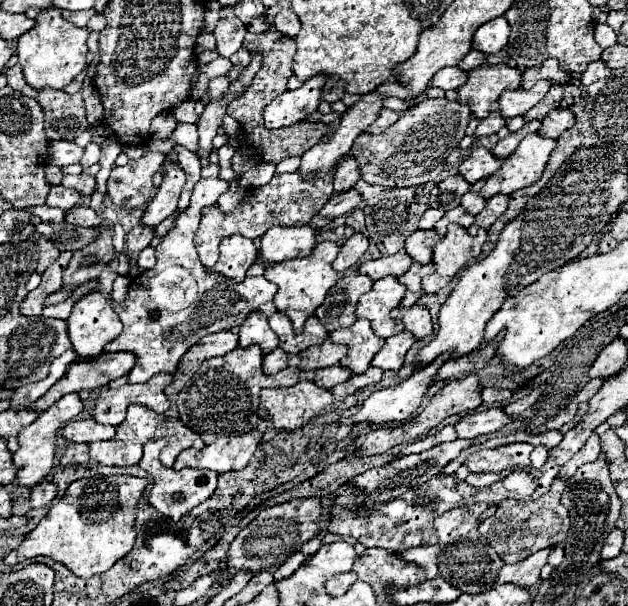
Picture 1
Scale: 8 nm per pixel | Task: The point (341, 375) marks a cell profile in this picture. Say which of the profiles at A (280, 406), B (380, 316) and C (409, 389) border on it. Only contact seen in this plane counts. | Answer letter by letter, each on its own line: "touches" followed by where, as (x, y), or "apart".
A: touches (321, 386)
B: apart
C: apart

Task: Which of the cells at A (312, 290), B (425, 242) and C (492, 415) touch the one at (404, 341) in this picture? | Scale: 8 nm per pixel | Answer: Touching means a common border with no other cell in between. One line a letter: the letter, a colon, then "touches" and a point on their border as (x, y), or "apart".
A: apart
B: apart
C: apart

